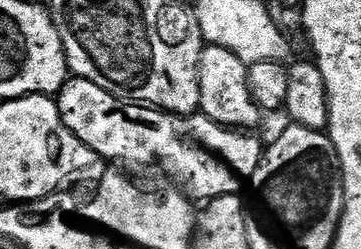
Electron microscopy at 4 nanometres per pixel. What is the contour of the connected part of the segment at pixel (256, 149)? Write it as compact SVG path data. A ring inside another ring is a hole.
M77 77L67 78L56 98L64 125L103 160L150 163L158 159L168 174L186 183L185 190L191 196L199 195L202 201L239 194L243 181L250 180L262 160L264 143L254 133L217 123L201 113L171 115L169 111L119 97L101 83Z

